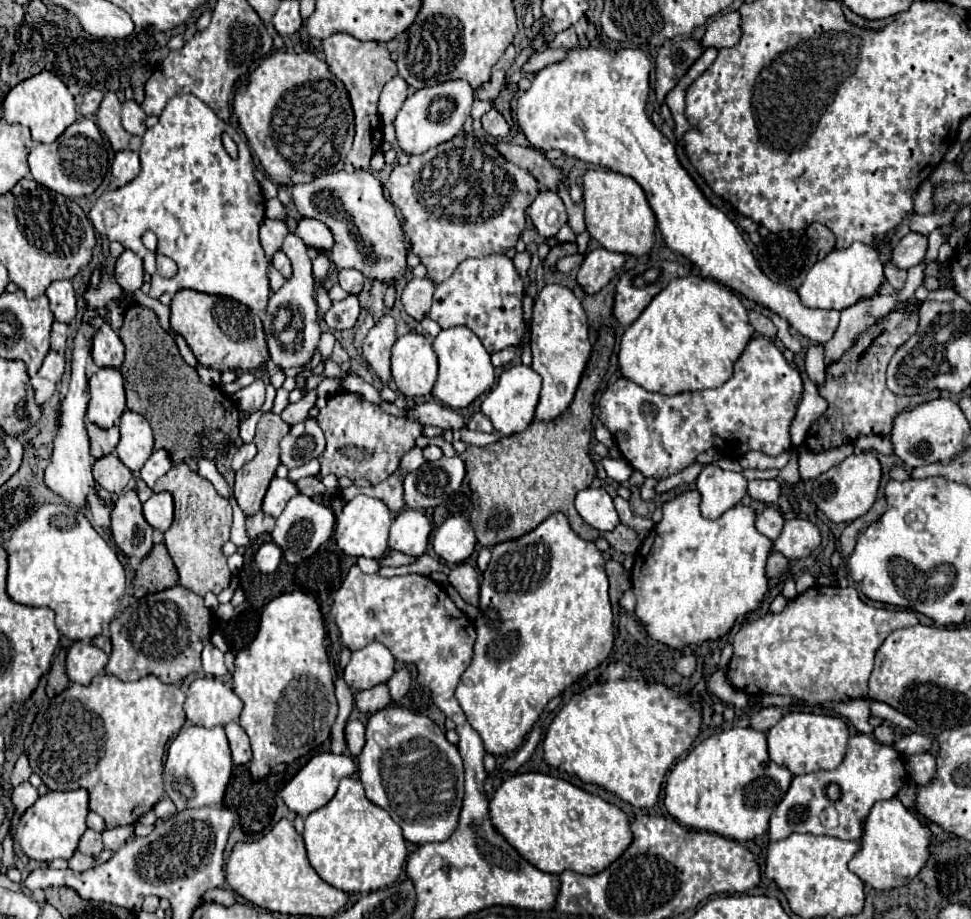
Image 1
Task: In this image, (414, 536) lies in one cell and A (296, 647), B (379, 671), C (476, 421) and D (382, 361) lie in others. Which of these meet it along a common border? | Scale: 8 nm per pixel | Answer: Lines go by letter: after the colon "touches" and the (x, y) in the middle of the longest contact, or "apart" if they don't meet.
A: apart
B: apart
C: apart
D: apart

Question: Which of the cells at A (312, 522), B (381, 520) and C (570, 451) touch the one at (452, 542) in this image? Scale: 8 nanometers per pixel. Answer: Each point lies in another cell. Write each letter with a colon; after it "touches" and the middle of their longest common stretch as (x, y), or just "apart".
A: apart
B: apart
C: touches (474, 532)

